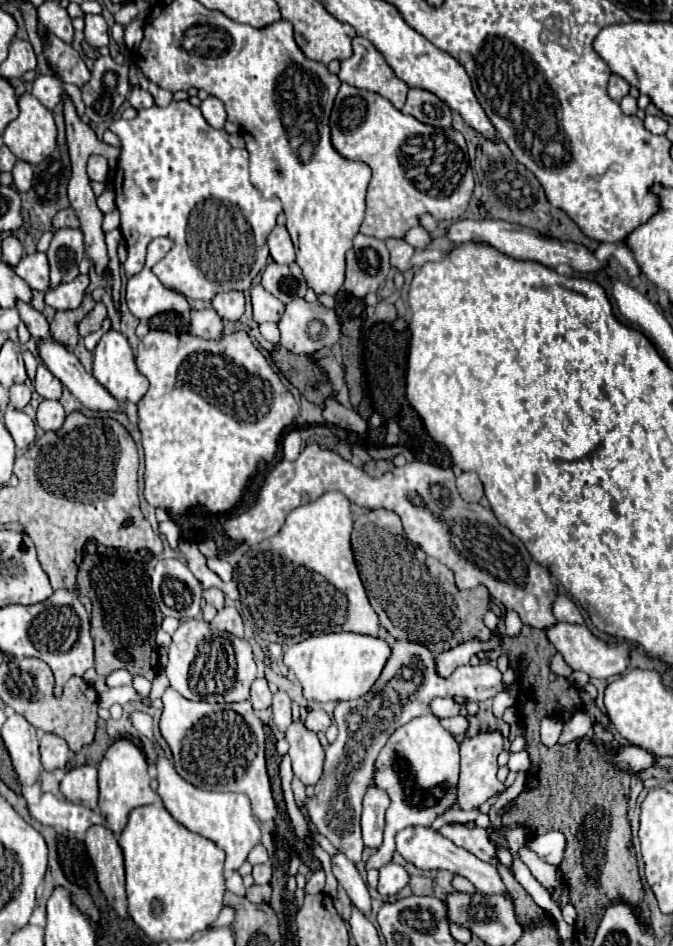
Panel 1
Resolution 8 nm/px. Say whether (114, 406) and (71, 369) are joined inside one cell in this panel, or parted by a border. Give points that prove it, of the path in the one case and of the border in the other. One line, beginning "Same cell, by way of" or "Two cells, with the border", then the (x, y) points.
Same cell, by way of (88, 389)

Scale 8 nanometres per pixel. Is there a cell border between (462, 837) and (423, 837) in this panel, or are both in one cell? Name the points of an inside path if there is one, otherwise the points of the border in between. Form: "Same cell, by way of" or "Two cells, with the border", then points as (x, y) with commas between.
Two cells, with the border (438, 831), (444, 838), (450, 839), (455, 846), (469, 850), (480, 860), (497, 867)

